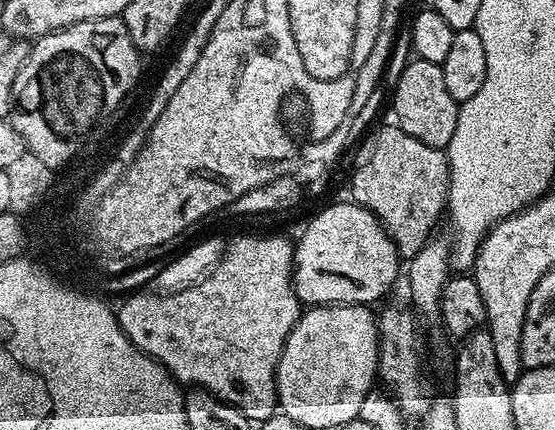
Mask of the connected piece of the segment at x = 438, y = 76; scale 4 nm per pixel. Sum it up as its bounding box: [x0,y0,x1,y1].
[393,57,460,148]

